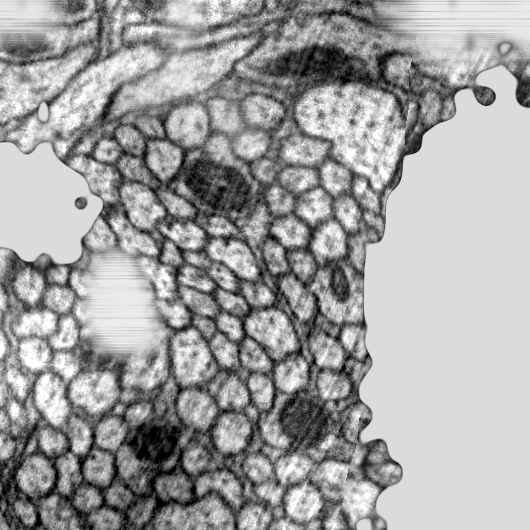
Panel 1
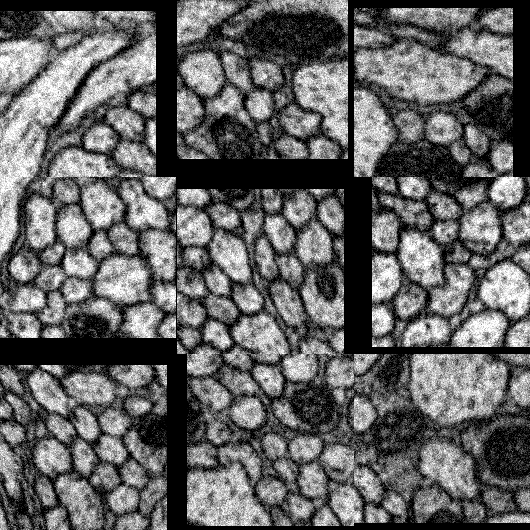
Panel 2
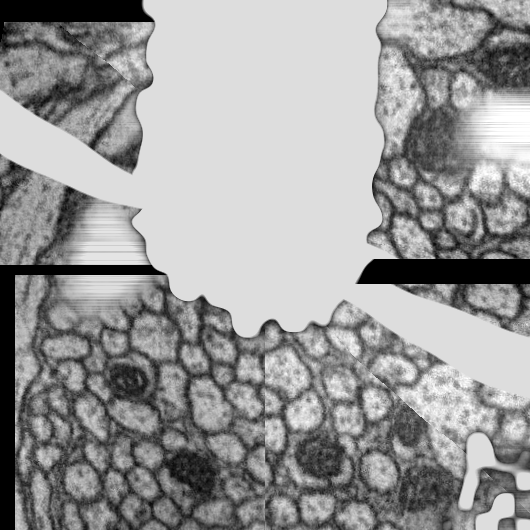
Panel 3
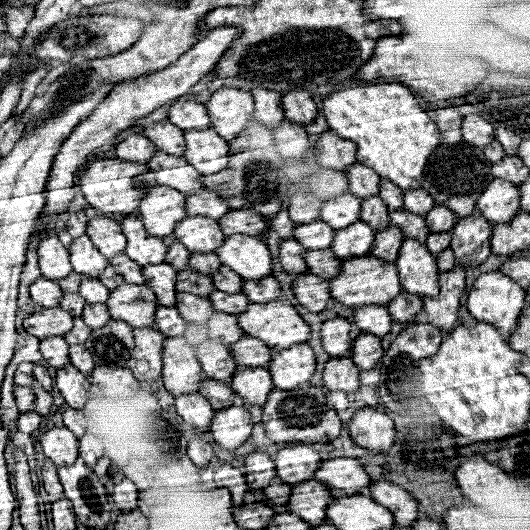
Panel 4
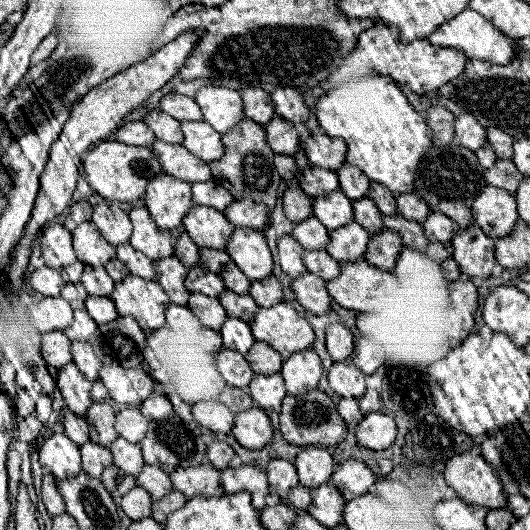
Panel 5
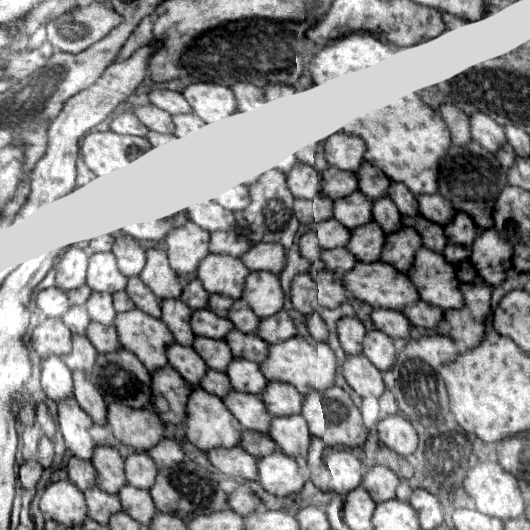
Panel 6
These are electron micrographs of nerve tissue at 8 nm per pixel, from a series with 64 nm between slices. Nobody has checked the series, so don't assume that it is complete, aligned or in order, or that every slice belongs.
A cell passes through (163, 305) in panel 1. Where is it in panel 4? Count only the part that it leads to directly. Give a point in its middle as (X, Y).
(169, 322)

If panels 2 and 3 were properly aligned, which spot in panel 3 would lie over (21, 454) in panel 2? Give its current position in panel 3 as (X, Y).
(49, 475)

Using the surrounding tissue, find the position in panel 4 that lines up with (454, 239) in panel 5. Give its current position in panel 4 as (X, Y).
(457, 231)

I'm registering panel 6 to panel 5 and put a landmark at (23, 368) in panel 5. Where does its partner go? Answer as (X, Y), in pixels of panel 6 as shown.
(19, 399)

